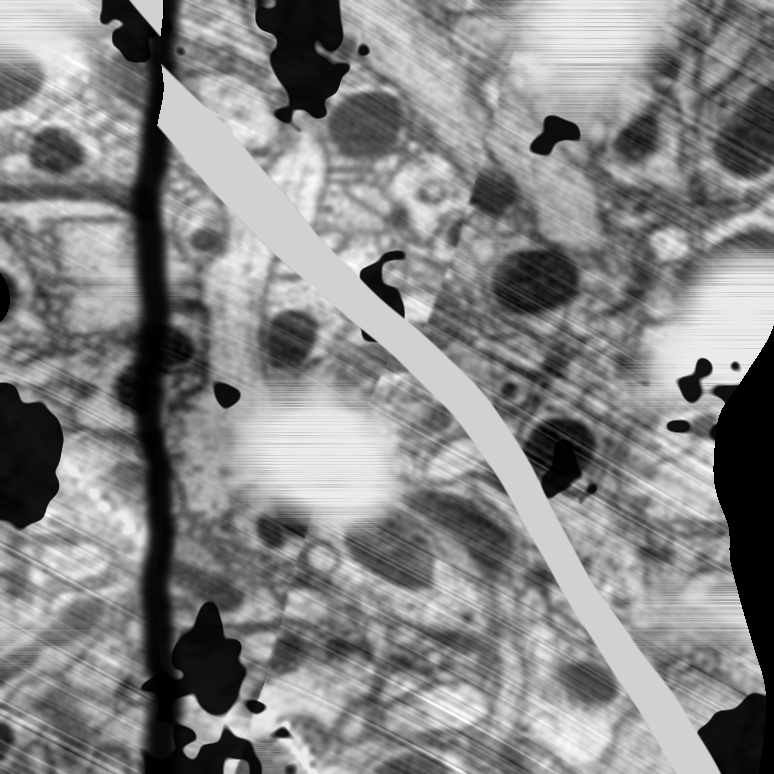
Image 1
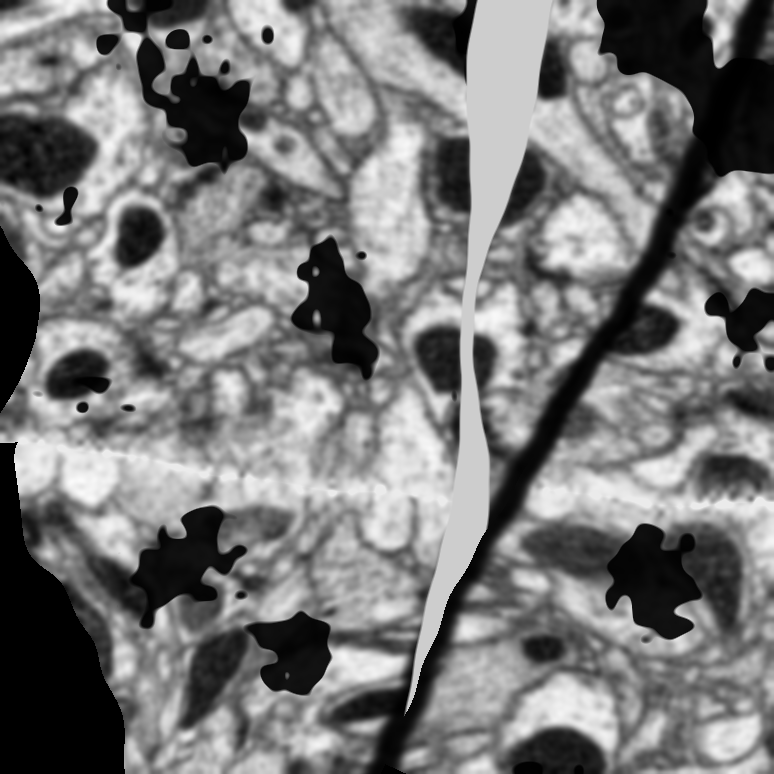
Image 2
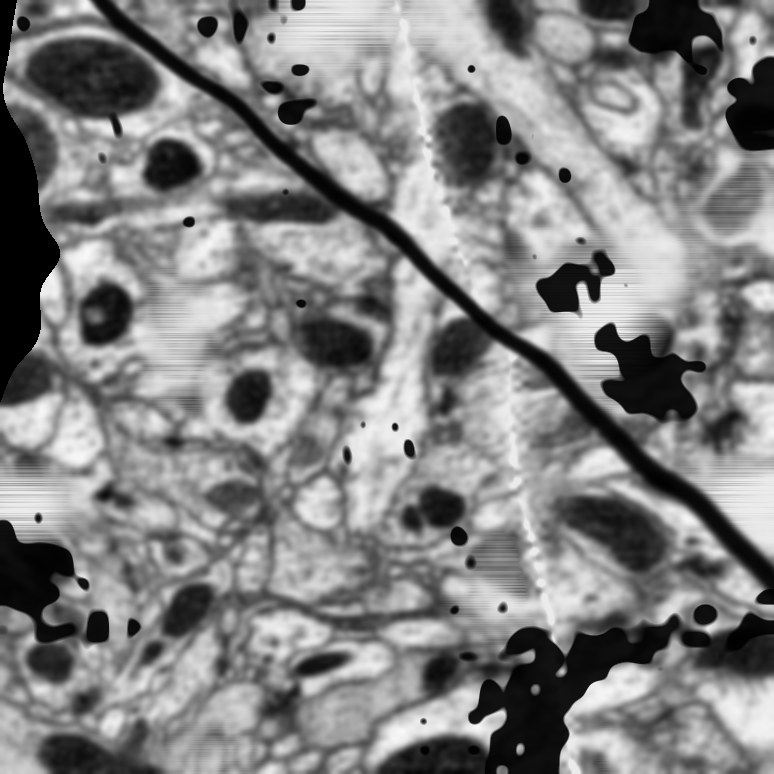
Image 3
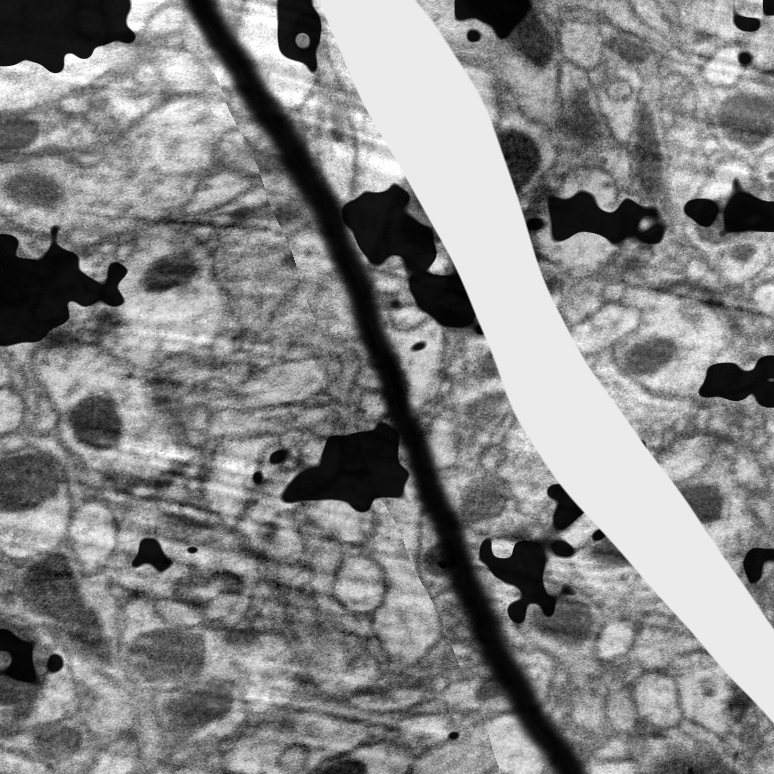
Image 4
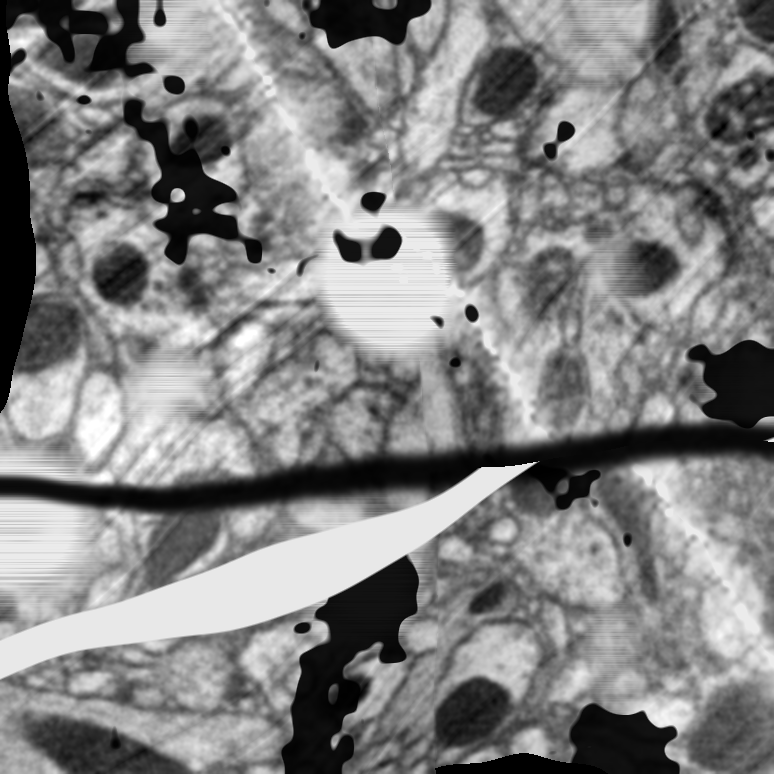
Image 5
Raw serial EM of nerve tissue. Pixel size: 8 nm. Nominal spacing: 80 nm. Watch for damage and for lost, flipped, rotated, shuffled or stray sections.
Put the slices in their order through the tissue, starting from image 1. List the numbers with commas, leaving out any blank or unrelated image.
1, 3, 2, 5, 4

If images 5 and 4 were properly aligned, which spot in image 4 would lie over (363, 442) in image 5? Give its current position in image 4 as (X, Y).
(351, 517)

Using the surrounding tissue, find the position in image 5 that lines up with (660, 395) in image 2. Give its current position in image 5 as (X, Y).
(635, 353)

